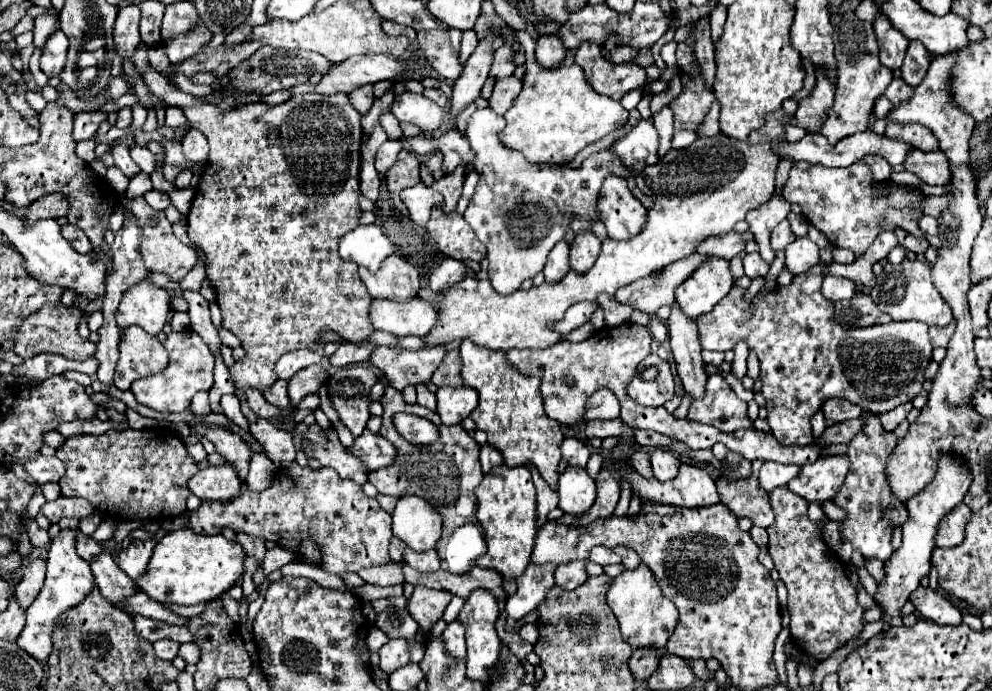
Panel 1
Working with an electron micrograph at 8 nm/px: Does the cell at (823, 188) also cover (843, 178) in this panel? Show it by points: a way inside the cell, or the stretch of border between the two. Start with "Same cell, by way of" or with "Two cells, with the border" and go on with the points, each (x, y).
Same cell, by way of (825, 181)

